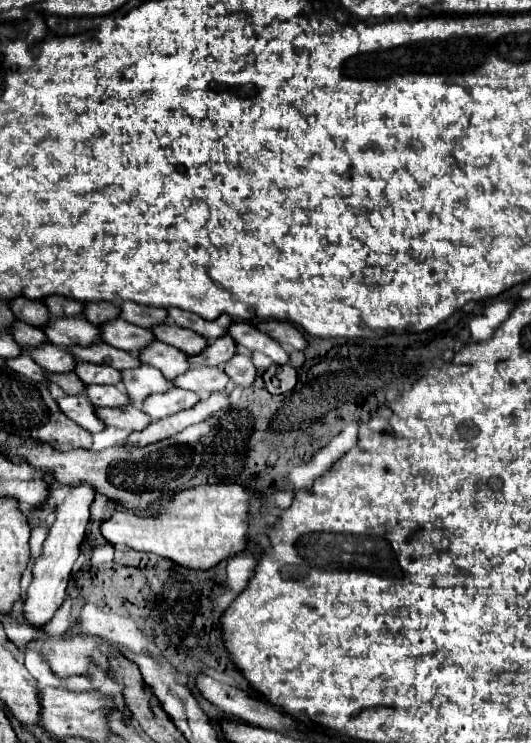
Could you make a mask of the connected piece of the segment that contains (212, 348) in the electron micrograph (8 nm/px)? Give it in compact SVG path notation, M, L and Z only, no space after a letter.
M217 338L217 340L211 340L209 346L197 354L197 356L189 356L189 362L195 366L195 364L201 364L201 366L223 366L225 362L231 360L231 356L237 352L237 342L233 338Z

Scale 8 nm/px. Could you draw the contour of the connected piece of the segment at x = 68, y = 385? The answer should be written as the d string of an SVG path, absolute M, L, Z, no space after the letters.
M67 372L67 374L47 374L47 378L57 384L63 392L67 394L83 394L85 390L85 382L79 380L79 376L75 372Z

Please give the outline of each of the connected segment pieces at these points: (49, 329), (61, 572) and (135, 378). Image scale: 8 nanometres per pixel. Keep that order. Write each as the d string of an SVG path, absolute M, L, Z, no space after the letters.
M59 318L51 320L43 328L47 340L55 346L91 346L101 340L99 326L87 322L85 318Z
M79 484L79 486L71 486L65 502L55 508L55 522L51 524L49 536L43 542L41 556L37 556L33 562L33 568L31 568L33 578L25 598L25 620L37 630L43 630L51 622L51 618L55 616L55 612L61 608L65 600L67 580L69 580L73 562L77 560L81 540L85 536L85 526L89 522L89 510L93 500L95 500L95 490L91 490L91 486L87 484Z
M151 366L125 370L123 386L135 408L141 408L143 398L147 398L151 394L161 394L161 392L167 392L169 388L173 388L171 380L163 378L163 374L159 374L159 370L155 370Z

